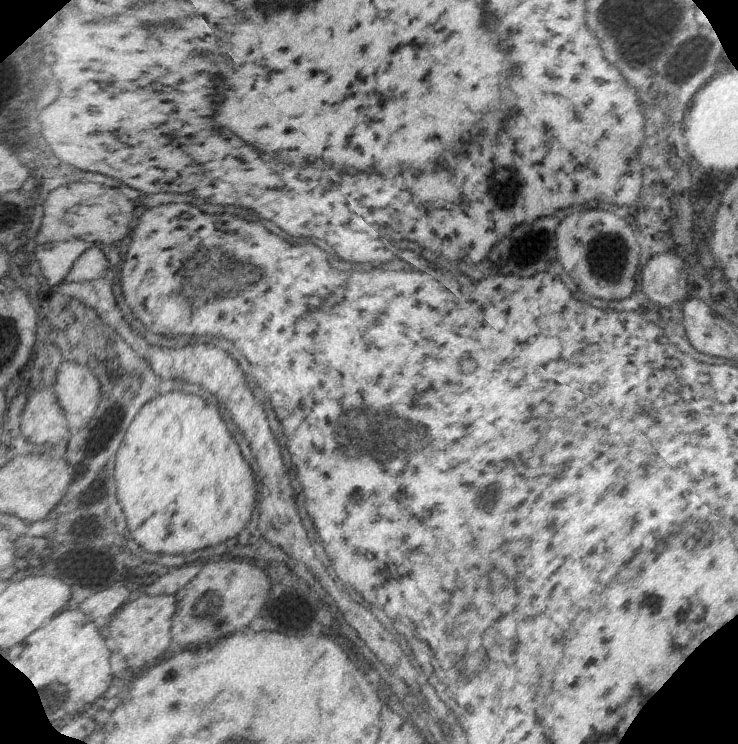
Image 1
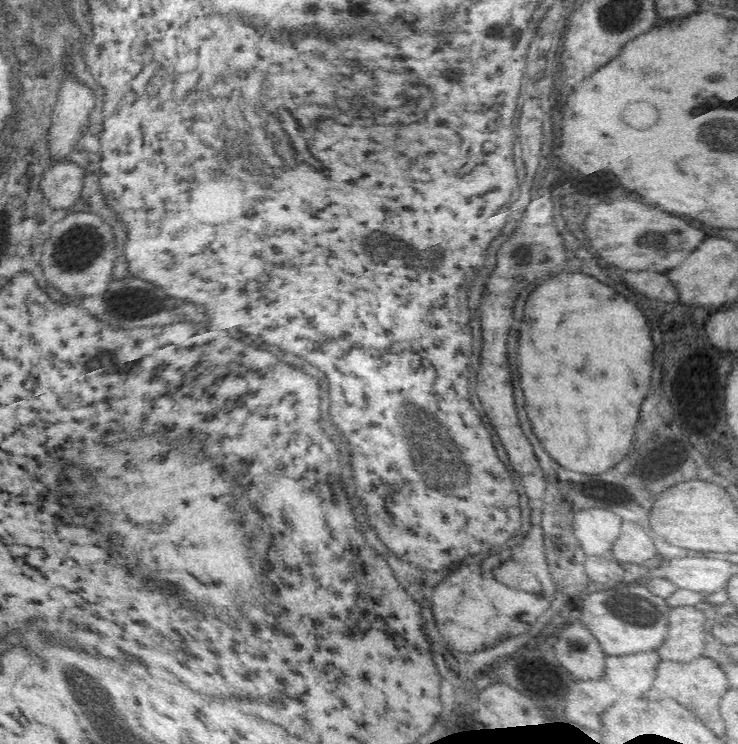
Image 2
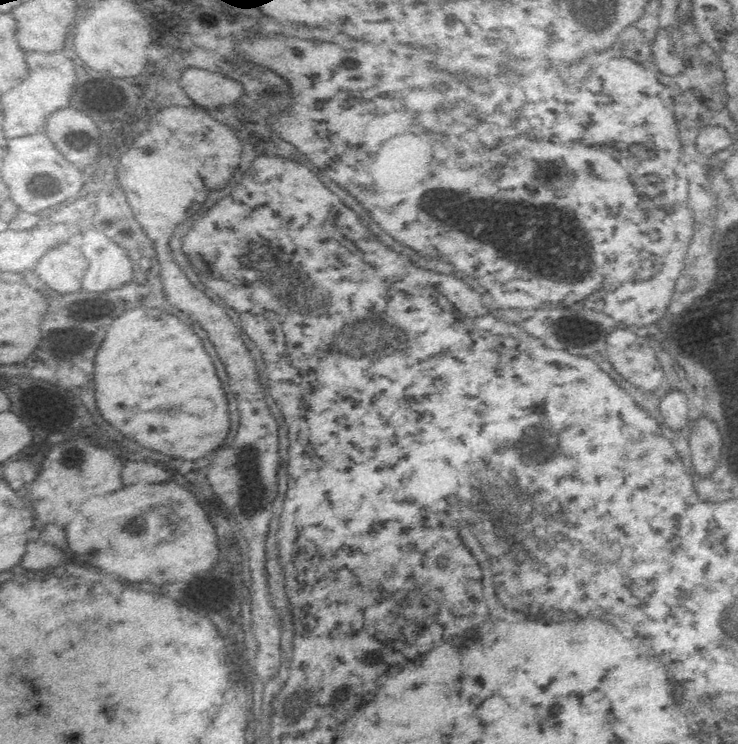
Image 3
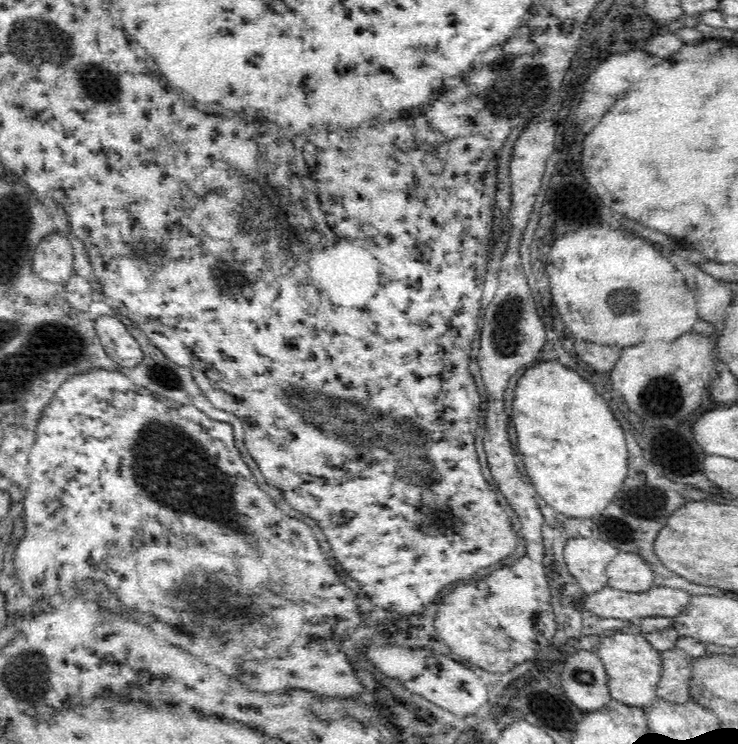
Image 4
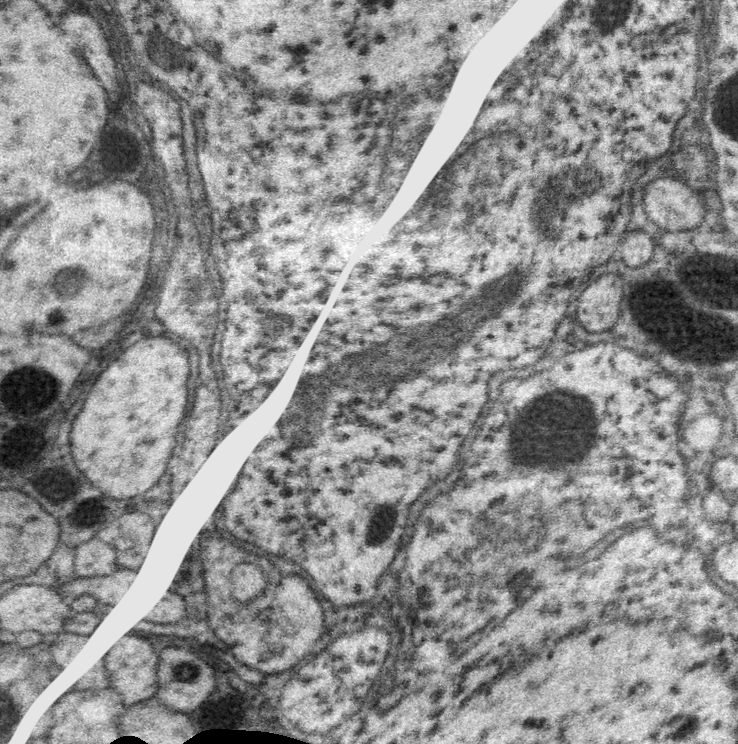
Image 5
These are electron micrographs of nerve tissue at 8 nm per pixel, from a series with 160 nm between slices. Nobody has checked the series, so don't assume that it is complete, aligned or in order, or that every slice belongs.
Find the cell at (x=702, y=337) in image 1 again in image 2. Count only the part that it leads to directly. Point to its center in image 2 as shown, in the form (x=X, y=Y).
(x=75, y=105)

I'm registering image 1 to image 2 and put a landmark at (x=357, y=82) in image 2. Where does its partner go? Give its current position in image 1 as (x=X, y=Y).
(x=537, y=557)

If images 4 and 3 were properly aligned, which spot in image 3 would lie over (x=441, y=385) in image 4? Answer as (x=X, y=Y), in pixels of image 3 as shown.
(x=314, y=403)

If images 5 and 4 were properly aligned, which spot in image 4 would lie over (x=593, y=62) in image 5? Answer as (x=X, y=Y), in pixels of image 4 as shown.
(x=105, y=117)

